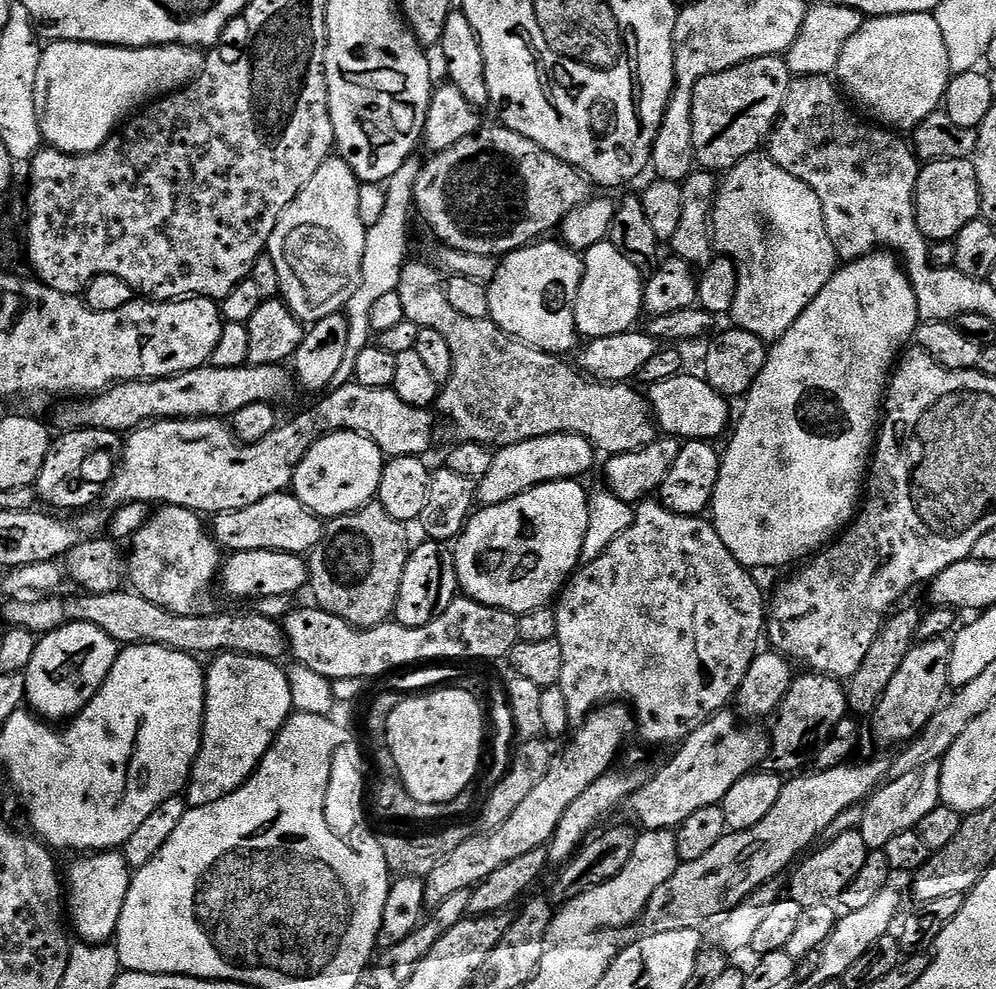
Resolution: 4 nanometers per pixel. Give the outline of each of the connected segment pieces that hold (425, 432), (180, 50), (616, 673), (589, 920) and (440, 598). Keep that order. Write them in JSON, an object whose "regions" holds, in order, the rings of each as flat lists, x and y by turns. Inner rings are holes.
{"regions":[[[355,382,344,384,341,388,333,387,327,394,321,395,320,400,313,408,308,408,305,412,297,414,293,420,288,420,277,426,272,433,266,438,262,438,260,442,253,444,244,444,236,439,235,433,231,427,223,419,214,416,199,416,198,418,190,418,189,420,153,420,147,424,141,424,138,428,133,428,127,433,126,439,122,444,122,459,116,469,116,474,112,478,112,483,106,489,106,500,112,503,112,506,121,504,129,504,130,502,143,502,149,506,163,506,165,504,173,504,174,506,182,506,186,510,194,510,201,514,215,514,218,512,229,512,230,510,246,510,246,506,254,506,254,502,262,502,262,498,270,498,270,494,278,494,285,491,291,485,296,468,302,462,302,458,310,450,310,446,314,446,314,442,318,442,323,436,328,436,331,432,357,432,366,438,373,440,381,450,385,457,394,456,419,456,423,457,424,452,428,452,432,448,432,427,435,426,436,420,431,415,429,409,419,408,418,406,410,406,410,402,402,402,402,398,398,398,398,394,390,388,375,388,374,386,362,386]],[[53,40,41,51,38,62,38,82,34,86,34,102,38,110,38,122,45,141,59,152,96,152,135,113,145,106,171,94,179,92,192,83,204,71,205,53,187,44,154,44,151,48,114,48,107,44,89,44,83,40]],[[648,498,637,503,635,516,629,528,619,533,596,561,583,565,564,585,555,601,557,616,557,632,555,640,562,646,562,674,559,687,566,694,568,718,572,722,583,722,593,709,609,702,623,701,634,713,635,727,640,727,640,736,648,744,672,744,682,742,698,726,705,724,711,716,727,709,730,701,740,688,742,678,746,678,746,670,750,670,750,662,762,644,766,632,766,596,760,593,751,571,743,568,726,550,722,538,718,538,716,527,700,516,683,516,674,514,659,499]],[[666,828,657,832,645,831,638,836,634,852,620,873,601,885,586,889,555,913,560,918,554,924,555,931,561,932,564,935,561,937,569,941,580,942,604,930,600,928,630,927,635,920,637,923,643,917,650,898,654,898,654,890,669,880,681,863,675,831]],[[425,539,423,543,409,551,406,570,402,570,402,586,398,586,394,620,407,628,434,622,434,618,441,616,458,598,460,588,453,549,438,540]]]}

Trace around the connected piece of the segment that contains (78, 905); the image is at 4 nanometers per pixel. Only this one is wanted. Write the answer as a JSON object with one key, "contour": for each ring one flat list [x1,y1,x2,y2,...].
{"contour":[[119,851,94,852,81,855,66,872,66,912,71,927,86,944,108,944,116,935,118,918,126,902,133,873]]}

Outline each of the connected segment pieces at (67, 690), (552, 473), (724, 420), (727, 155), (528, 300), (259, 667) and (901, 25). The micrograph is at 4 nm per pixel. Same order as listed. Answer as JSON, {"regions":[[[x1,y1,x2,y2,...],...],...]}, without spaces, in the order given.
{"regions":[[[69,622,63,628,43,633,24,672,31,711,49,722,75,718,106,682,117,655,116,640,93,624]],[[550,434,530,438,514,446,499,449,490,462,490,470,476,484,476,499,481,505,501,504,539,484,555,480,584,478,598,459,591,442,578,434]],[[681,374,674,378,666,378,666,382,658,382,647,389,646,399,659,431,664,436,674,436,684,442,690,440,719,441,719,436,724,431,727,433,730,428,730,420,728,424,729,401,716,392,714,386,710,386,703,375,688,375]],[[784,56,754,58,730,70,701,78,692,91,692,129,697,165,724,174,751,152,761,151,776,127,793,79]],[[548,238,543,242,533,242,526,248,509,252,499,261,497,272,488,284,490,298,488,315,503,332,509,332,516,340,541,348,544,352,568,354,564,352,577,347,578,333,574,322,574,302,578,298,578,286,584,277,584,261,567,244,553,240]],[[236,652,219,653,212,662,212,665,207,665,204,677,204,738,186,785,189,793,200,792,198,800,202,804,216,804,241,788,260,765,260,759,294,712,288,674,279,663,257,656,239,656]],[[915,12,901,16,878,16,865,19,861,23,858,34,854,34,850,42,846,42,838,58,835,75,840,76,839,83,843,91,849,97,852,95,862,107,868,108,867,115,873,121,892,130,901,130,900,128,911,130,918,127,931,112,941,107,944,89,948,87,951,72,946,38,942,38,942,30,938,27,935,15,930,12]]]}

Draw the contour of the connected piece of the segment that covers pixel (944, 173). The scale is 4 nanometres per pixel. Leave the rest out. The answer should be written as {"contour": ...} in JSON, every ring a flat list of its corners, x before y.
{"contour":[[933,160,920,169,916,183,916,221,918,230,930,242,956,239,966,222,980,216,980,191,975,163,967,160]]}

